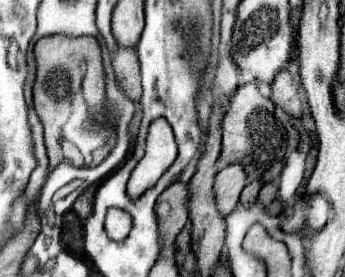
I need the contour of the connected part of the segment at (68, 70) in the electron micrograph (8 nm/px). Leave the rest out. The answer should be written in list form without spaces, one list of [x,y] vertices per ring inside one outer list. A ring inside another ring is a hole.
[[[46,36],[40,38],[34,46],[34,54],[36,54],[36,84],[34,84],[34,110],[38,112],[42,124],[44,124],[44,138],[46,138],[46,148],[48,148],[48,158],[50,158],[50,170],[54,170],[60,162],[62,162],[62,126],[66,124],[68,116],[70,116],[70,104],[74,98],[74,86],[80,86],[80,62],[86,58],[94,58],[98,56],[98,60],[102,60],[100,56],[100,46],[98,40],[94,36],[82,36],[82,38],[66,38],[66,36]]]

